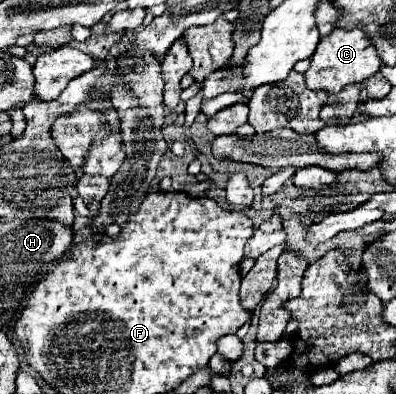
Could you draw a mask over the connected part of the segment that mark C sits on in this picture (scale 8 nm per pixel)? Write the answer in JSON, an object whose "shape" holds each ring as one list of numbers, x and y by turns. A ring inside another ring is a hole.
{"shape":[[336,27,330,35,322,37,314,55,310,57,310,69,304,73,306,85,310,89,324,89,328,93,338,93,350,83,362,83,380,69,380,59,370,37,362,29,340,29]]}

